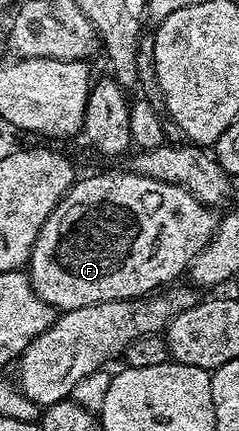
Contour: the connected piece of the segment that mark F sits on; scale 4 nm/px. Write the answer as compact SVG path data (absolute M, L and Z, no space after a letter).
M134 171L128 173L99 173L96 177L87 177L76 180L61 203L57 203L55 210L45 219L41 231L37 235L37 243L33 243L31 260L29 262L29 276L33 291L45 303L49 303L56 311L66 311L85 307L86 305L96 305L97 303L109 303L110 301L133 301L142 299L164 287L170 286L179 276L188 272L191 260L200 253L211 241L211 236L215 234L217 217L214 217L212 210L208 206L202 205L185 187L158 181L152 177L146 177Z

